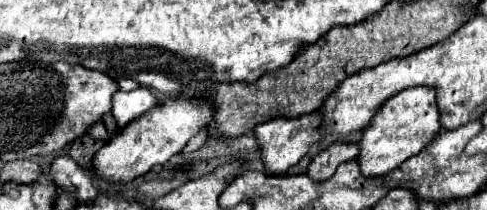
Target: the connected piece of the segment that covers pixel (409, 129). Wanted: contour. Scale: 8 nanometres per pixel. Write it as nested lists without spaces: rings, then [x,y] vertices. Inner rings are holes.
[[[411,87],[391,97],[379,109],[375,119],[371,119],[371,123],[363,133],[363,139],[359,141],[361,153],[357,161],[363,167],[363,171],[367,171],[367,175],[385,175],[387,171],[393,171],[403,161],[425,149],[435,139],[439,129],[441,123],[439,123],[439,109],[437,109],[437,89]]]

